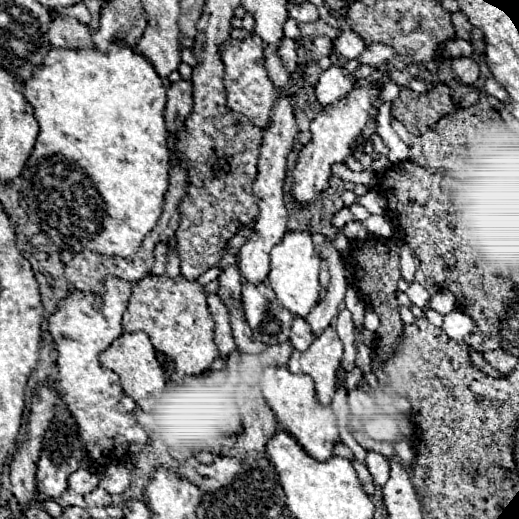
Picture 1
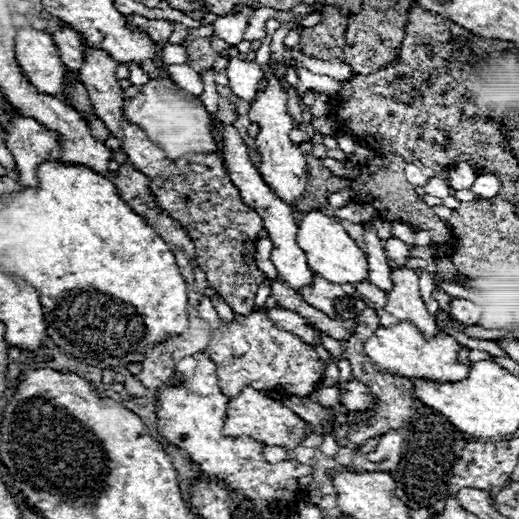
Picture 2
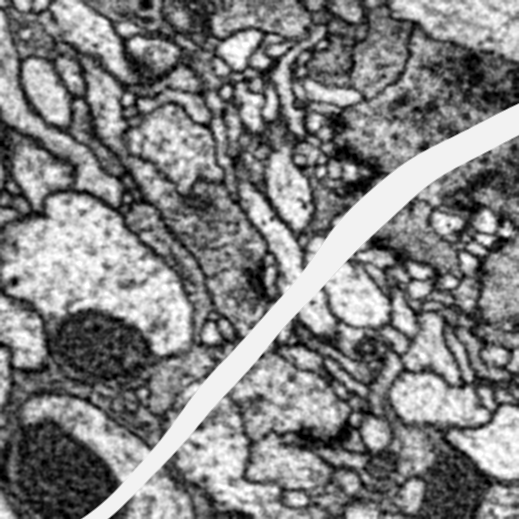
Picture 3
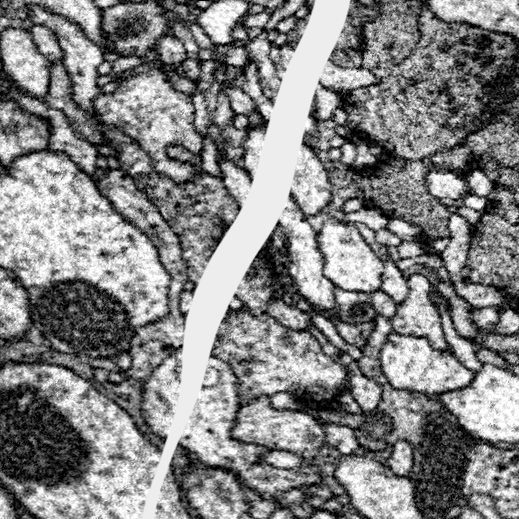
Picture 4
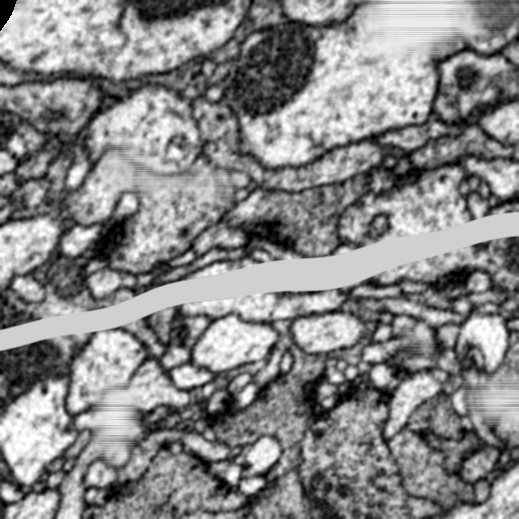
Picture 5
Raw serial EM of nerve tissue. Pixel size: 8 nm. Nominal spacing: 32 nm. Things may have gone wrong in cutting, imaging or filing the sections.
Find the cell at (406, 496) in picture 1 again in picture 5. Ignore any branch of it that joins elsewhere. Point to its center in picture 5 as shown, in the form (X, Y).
(33, 515)

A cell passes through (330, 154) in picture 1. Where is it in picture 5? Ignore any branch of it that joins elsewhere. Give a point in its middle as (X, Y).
(331, 331)

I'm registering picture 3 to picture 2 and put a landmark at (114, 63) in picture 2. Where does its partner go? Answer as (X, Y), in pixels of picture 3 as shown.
(120, 90)

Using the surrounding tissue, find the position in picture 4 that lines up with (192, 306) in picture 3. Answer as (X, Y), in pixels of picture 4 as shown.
(169, 276)

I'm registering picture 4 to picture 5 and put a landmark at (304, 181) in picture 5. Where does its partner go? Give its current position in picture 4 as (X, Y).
(165, 236)

